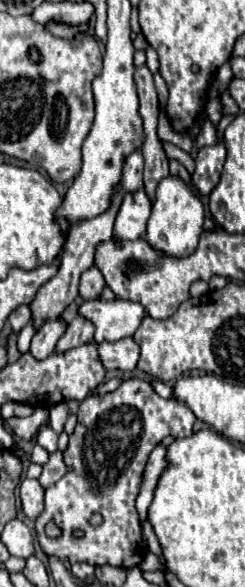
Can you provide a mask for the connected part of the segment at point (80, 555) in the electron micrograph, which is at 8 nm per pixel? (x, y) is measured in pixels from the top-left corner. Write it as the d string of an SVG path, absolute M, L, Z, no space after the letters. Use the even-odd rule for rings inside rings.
M128 379L116 391L106 393L102 397L100 395L86 397L78 409L78 425L74 433L70 435L70 445L64 451L64 463L68 467L68 473L58 483L46 489L46 509L36 519L36 535L38 535L38 543L42 551L48 557L58 557L60 561L68 561L68 563L84 561L90 565L114 565L114 567L124 567L124 569L140 565L148 547L142 537L134 499L138 495L144 465L148 461L150 451L164 437L176 437L176 439L188 437L192 433L194 421L196 421L194 413L184 403L178 403L176 399L160 397L150 387L150 383L142 379ZM92 513L102 513L104 517L102 525L92 527L88 523ZM48 521L54 521L62 529L62 537L58 539L46 537L44 525ZM74 531L82 531L82 537L76 537Z

